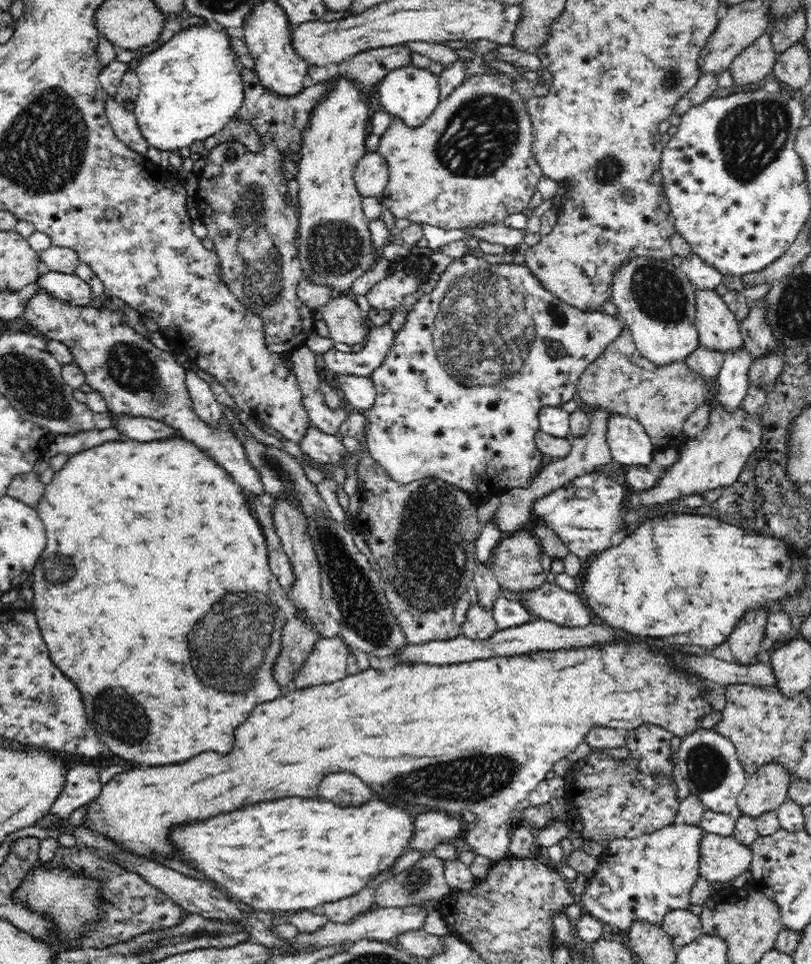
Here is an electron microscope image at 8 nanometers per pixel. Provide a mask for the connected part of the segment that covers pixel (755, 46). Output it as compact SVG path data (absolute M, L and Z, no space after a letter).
M764 33L756 38L731 62L729 69L733 76L733 86L754 84L762 80L773 69L777 55L770 34Z

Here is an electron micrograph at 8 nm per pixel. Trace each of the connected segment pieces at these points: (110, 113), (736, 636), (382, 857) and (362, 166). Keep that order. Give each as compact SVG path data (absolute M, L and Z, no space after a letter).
M109 97L106 98L104 114L108 117L108 124L119 140L138 154L147 157L150 146L140 133L140 127L136 124L136 116L133 112L123 108L115 98Z
M752 609L744 618L740 618L738 626L728 638L729 648L735 662L748 665L752 656L763 653L760 642L765 638L766 624L770 612L766 609Z
M280 798L272 802L260 802L256 806L246 806L240 810L234 810L232 814L220 814L218 818L208 818L204 822L192 822L192 826L180 826L180 830L172 830L172 842L176 842L176 850L188 858L188 866L202 872L208 880L218 884L218 890L221 890L229 900L247 907L254 913L266 912L269 914L275 912L287 911L309 911L320 904L336 902L337 900L352 896L364 888L364 884L372 877L378 876L391 868L392 864L403 854L403 850L410 848L412 833L415 833L415 824L412 824L412 818L398 806L390 806L380 800L372 800L368 804L362 804L358 808L340 808L330 804L328 800L316 800L316 798Z
M376 151L366 152L357 162L354 172L354 184L363 197L380 198L389 178L388 161Z

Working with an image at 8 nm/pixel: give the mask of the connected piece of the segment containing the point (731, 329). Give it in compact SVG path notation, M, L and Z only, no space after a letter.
M695 289L695 326L699 344L721 353L736 353L744 348L739 322L715 290Z

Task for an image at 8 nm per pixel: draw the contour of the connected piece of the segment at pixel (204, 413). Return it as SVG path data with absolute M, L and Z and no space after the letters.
M189 368L187 369L185 382L187 383L196 416L200 417L204 424L212 425L212 428L215 428L224 418L221 412L222 405L212 392L212 388L206 383L201 373L193 372Z

